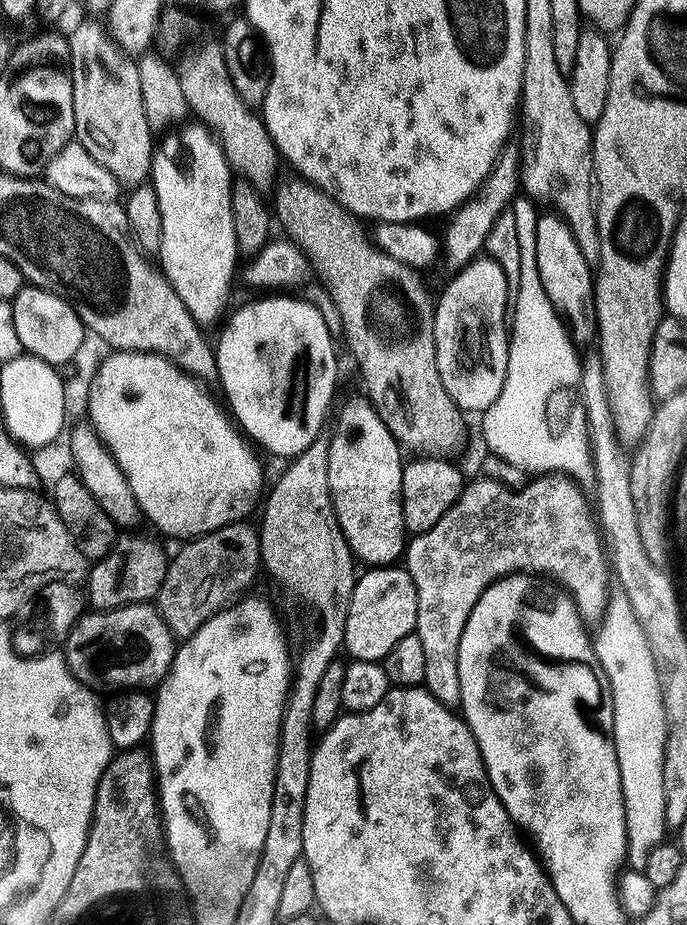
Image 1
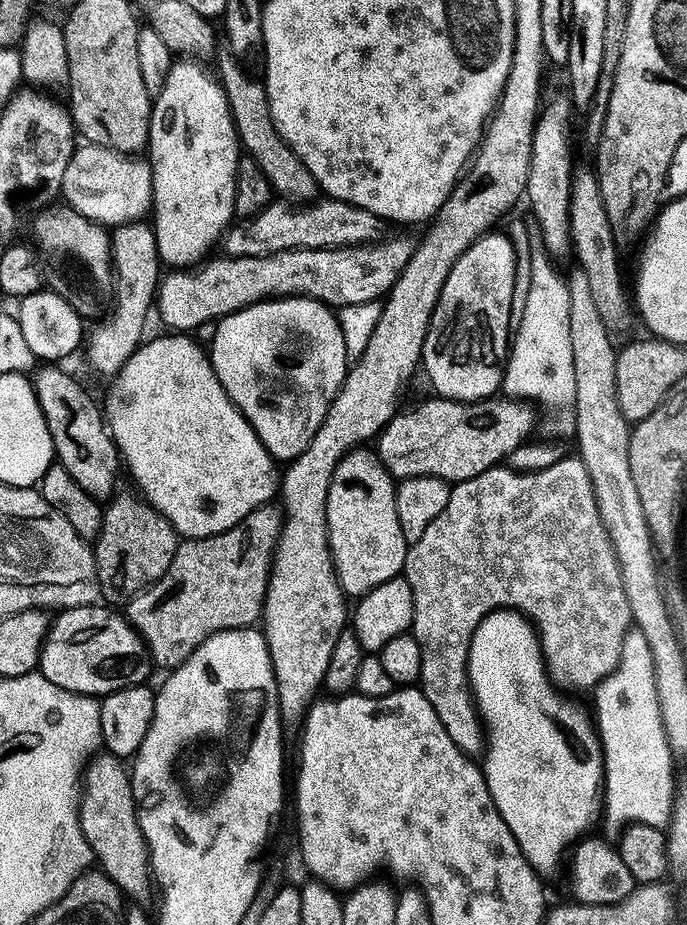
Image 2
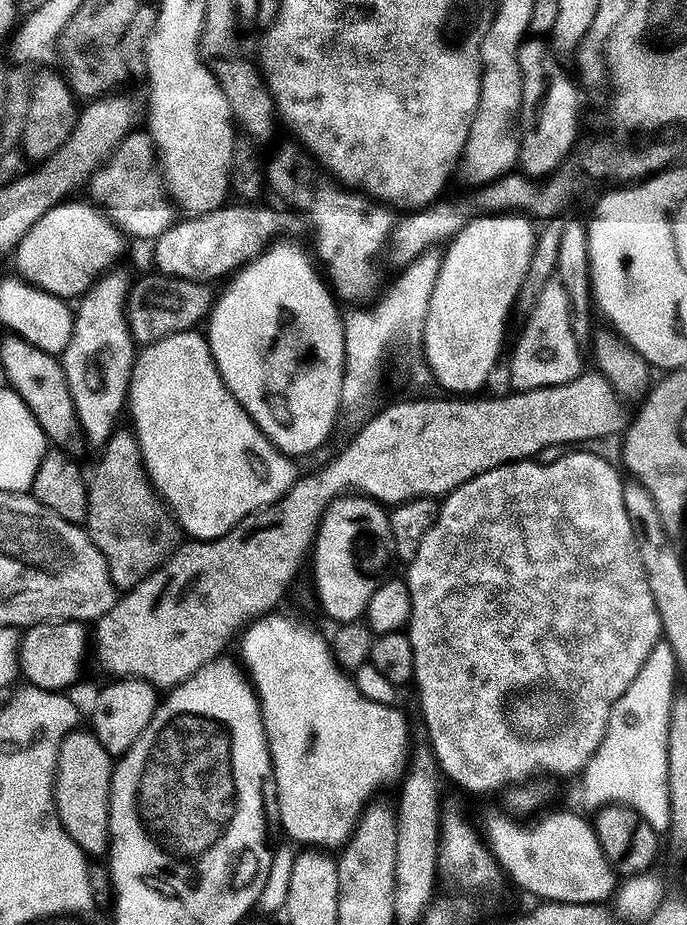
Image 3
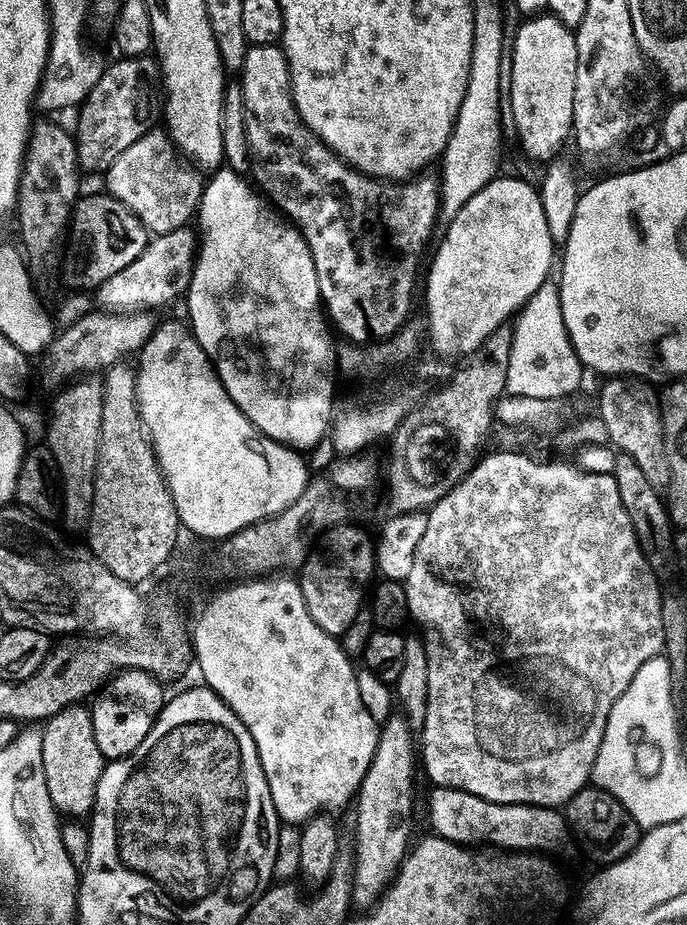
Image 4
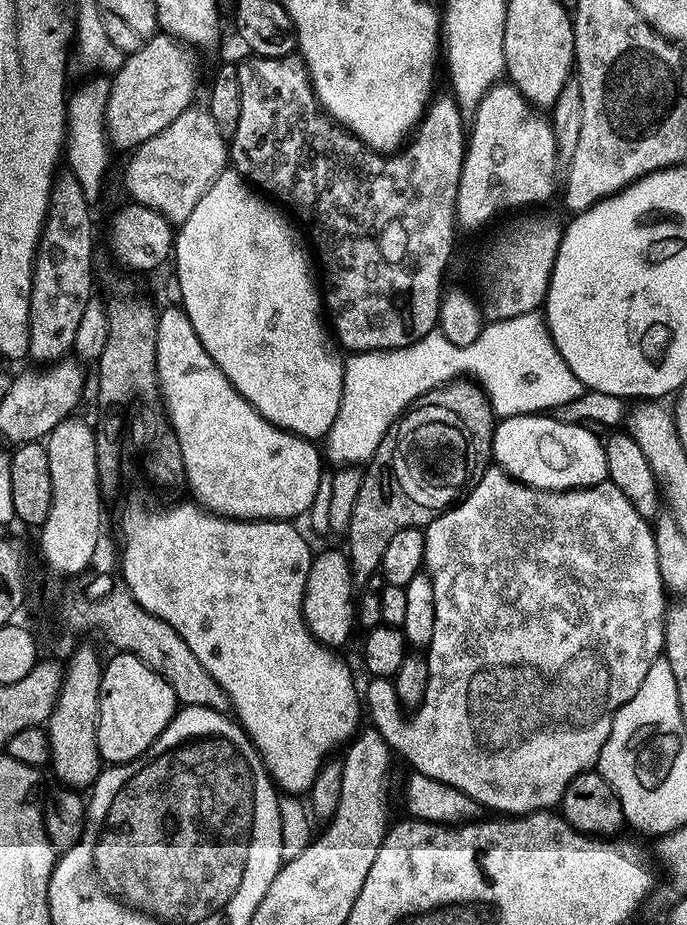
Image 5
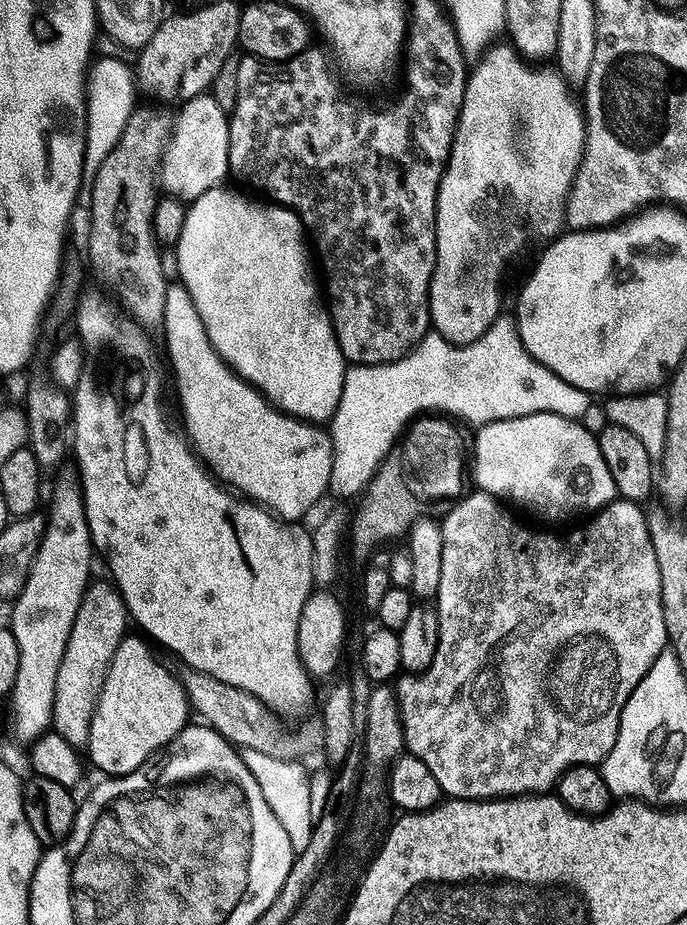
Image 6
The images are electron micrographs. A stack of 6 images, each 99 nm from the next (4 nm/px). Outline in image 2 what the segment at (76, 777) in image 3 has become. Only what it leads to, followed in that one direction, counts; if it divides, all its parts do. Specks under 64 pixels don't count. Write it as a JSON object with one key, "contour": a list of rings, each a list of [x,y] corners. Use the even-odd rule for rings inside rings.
{"contour":[[[107,750],[93,756],[84,769],[80,825],[95,863],[119,886],[125,897],[133,896],[130,897],[133,901],[144,902],[151,892],[153,895],[152,863],[148,860],[148,847],[138,826],[132,778],[125,761]]]}

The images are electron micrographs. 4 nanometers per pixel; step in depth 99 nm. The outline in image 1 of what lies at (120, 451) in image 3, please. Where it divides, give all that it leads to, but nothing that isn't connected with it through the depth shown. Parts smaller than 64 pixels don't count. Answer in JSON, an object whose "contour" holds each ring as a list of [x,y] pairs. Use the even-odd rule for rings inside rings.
{"contour":[[[128,530],[117,535],[112,549],[91,565],[86,576],[86,600],[93,609],[125,608],[131,604],[155,601],[166,578],[170,556],[164,553],[158,541],[142,533],[140,530]]]}

